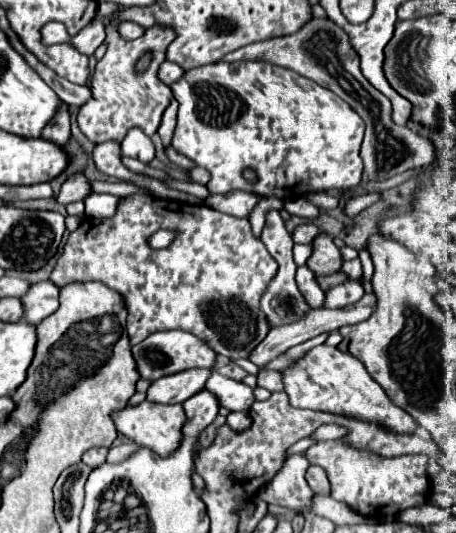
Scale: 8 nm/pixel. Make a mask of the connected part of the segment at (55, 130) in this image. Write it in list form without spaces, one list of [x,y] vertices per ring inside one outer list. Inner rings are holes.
[[[62,105],[62,115],[58,115],[58,119],[54,119],[54,123],[46,125],[42,131],[42,139],[52,141],[60,147],[64,147],[70,139],[70,119],[68,119],[68,107]]]

